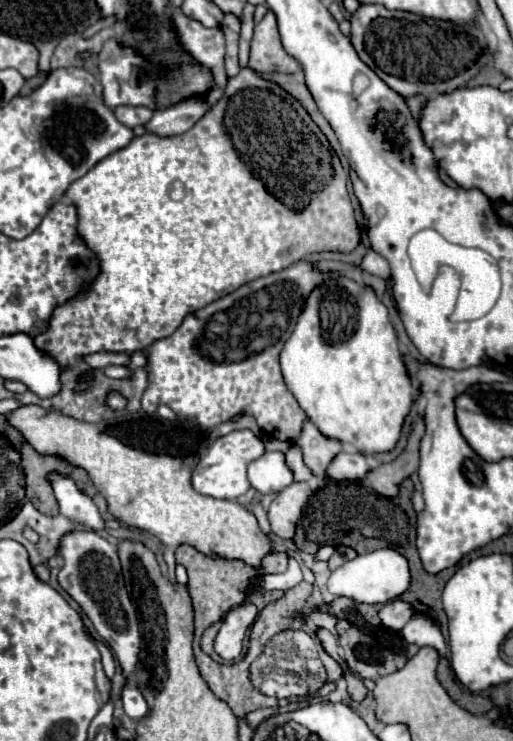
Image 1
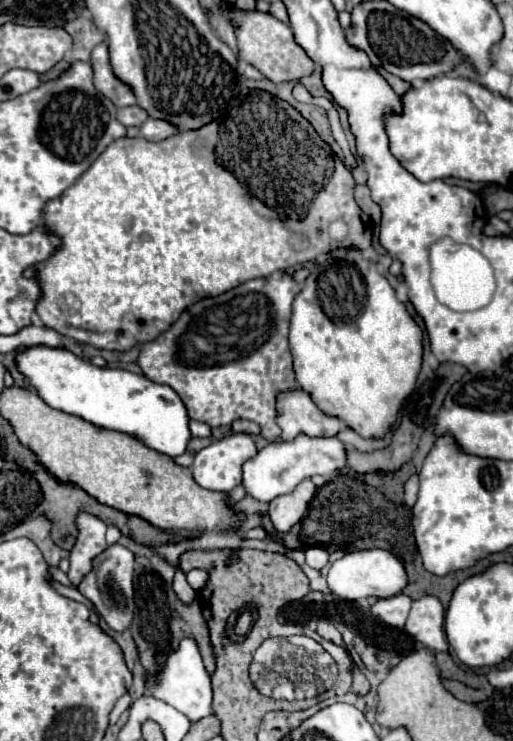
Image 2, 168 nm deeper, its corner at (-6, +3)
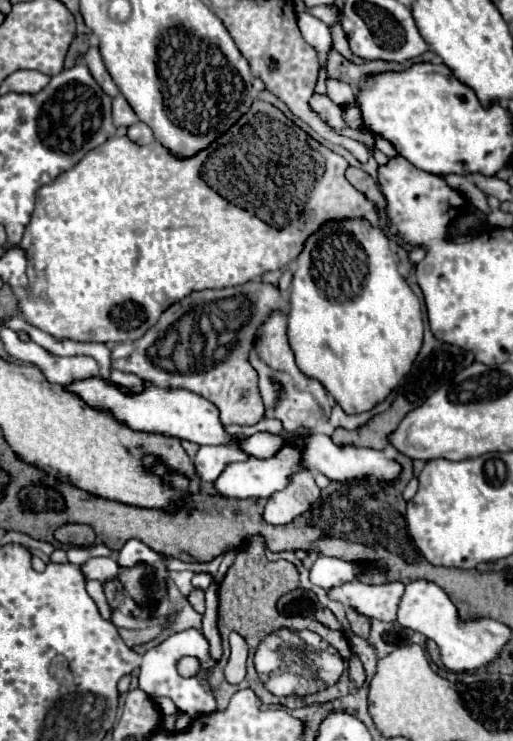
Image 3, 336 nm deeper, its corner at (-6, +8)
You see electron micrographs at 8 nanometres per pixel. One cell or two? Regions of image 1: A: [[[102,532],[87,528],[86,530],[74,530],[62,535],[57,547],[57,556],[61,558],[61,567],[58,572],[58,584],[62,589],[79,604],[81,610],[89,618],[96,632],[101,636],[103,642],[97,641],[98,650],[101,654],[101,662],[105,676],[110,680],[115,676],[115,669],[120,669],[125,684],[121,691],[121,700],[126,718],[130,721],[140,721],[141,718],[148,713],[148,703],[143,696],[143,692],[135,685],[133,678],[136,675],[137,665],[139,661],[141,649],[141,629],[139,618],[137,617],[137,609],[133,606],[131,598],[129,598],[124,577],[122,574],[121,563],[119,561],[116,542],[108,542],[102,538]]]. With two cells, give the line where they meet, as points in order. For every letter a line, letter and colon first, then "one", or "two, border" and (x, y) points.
A: two, border (102, 642), (109, 647), (118, 667)

